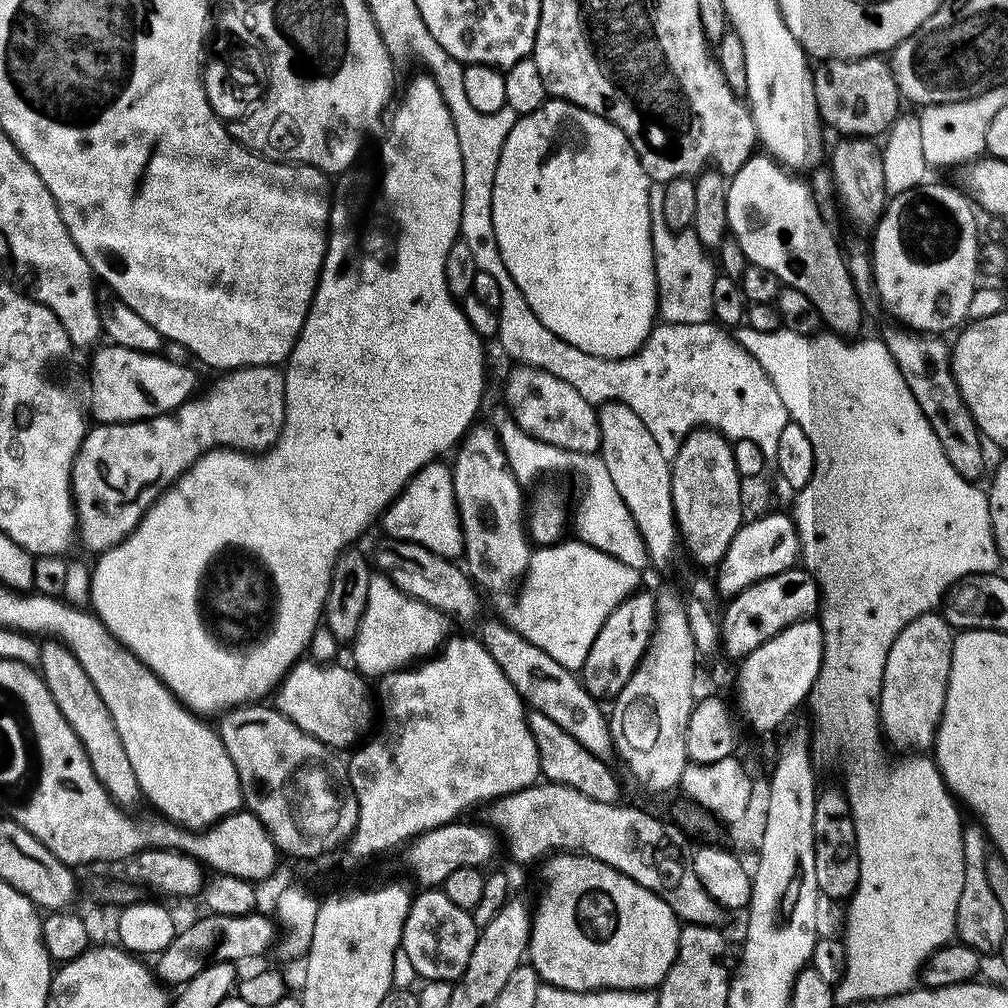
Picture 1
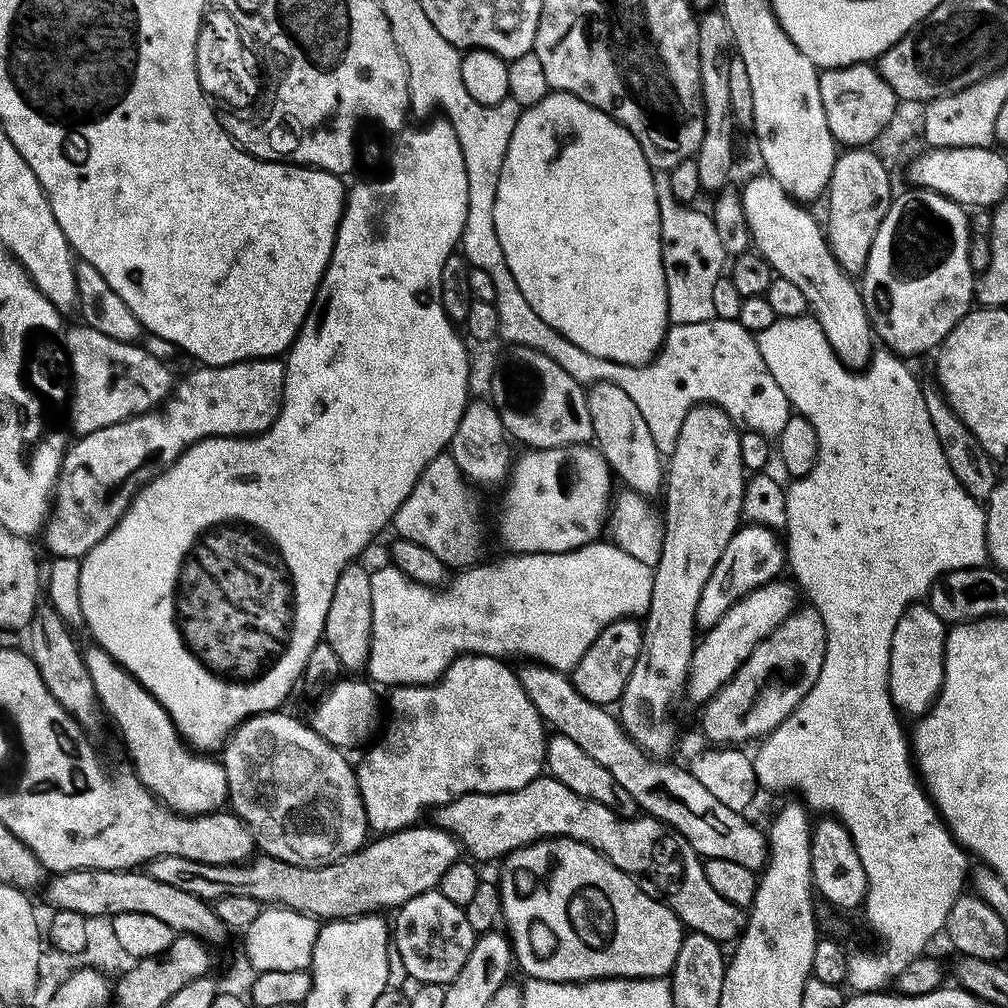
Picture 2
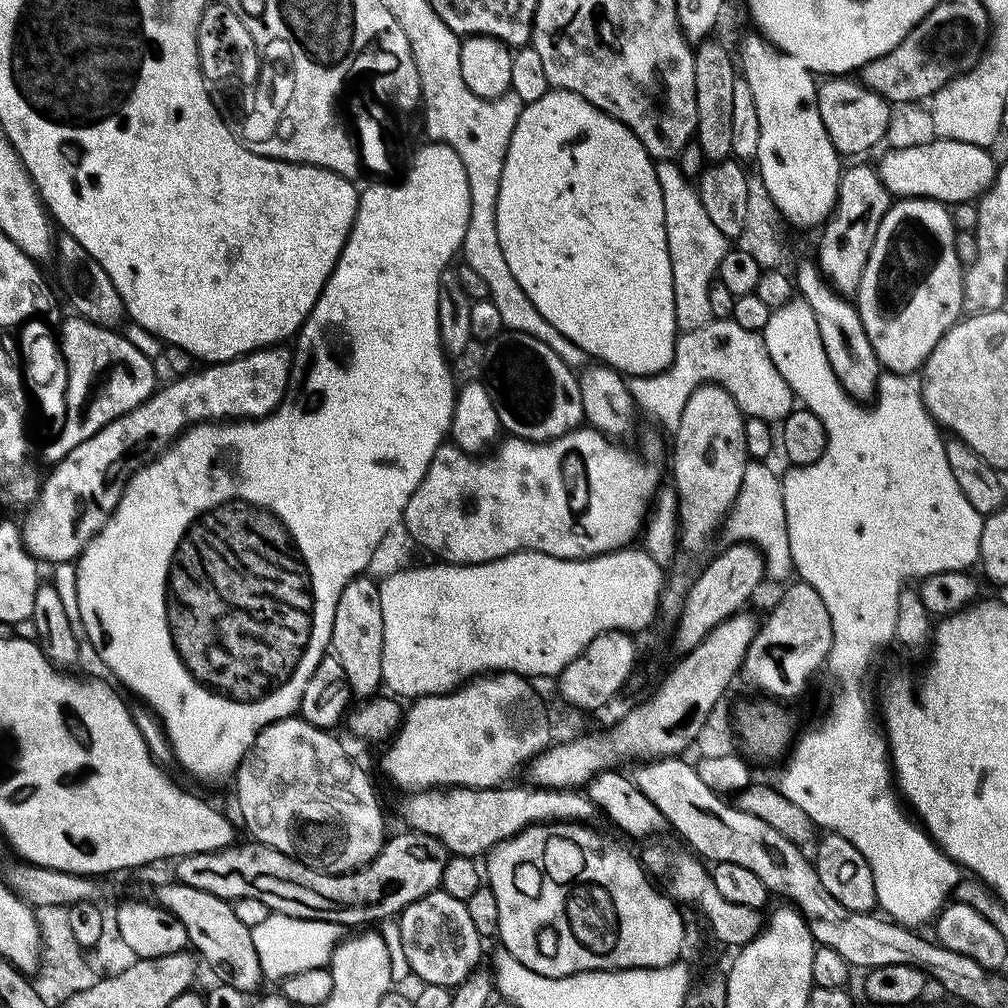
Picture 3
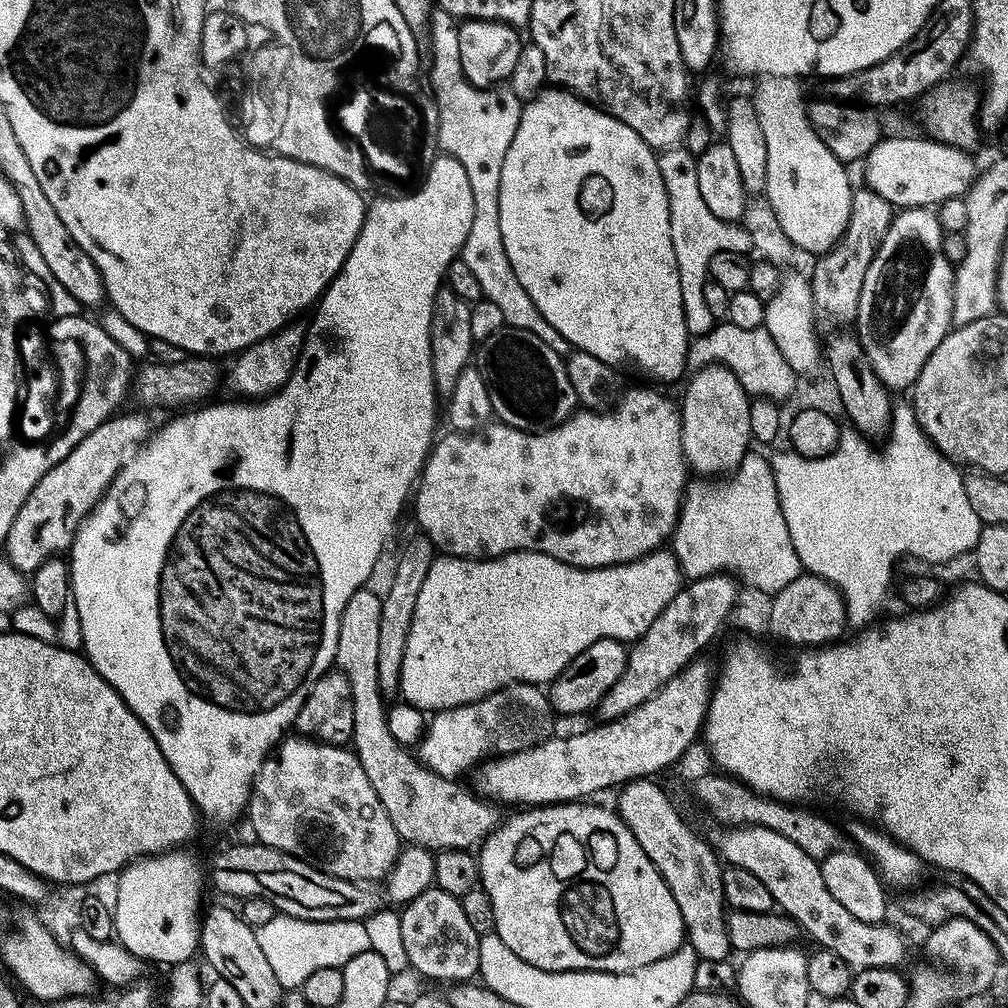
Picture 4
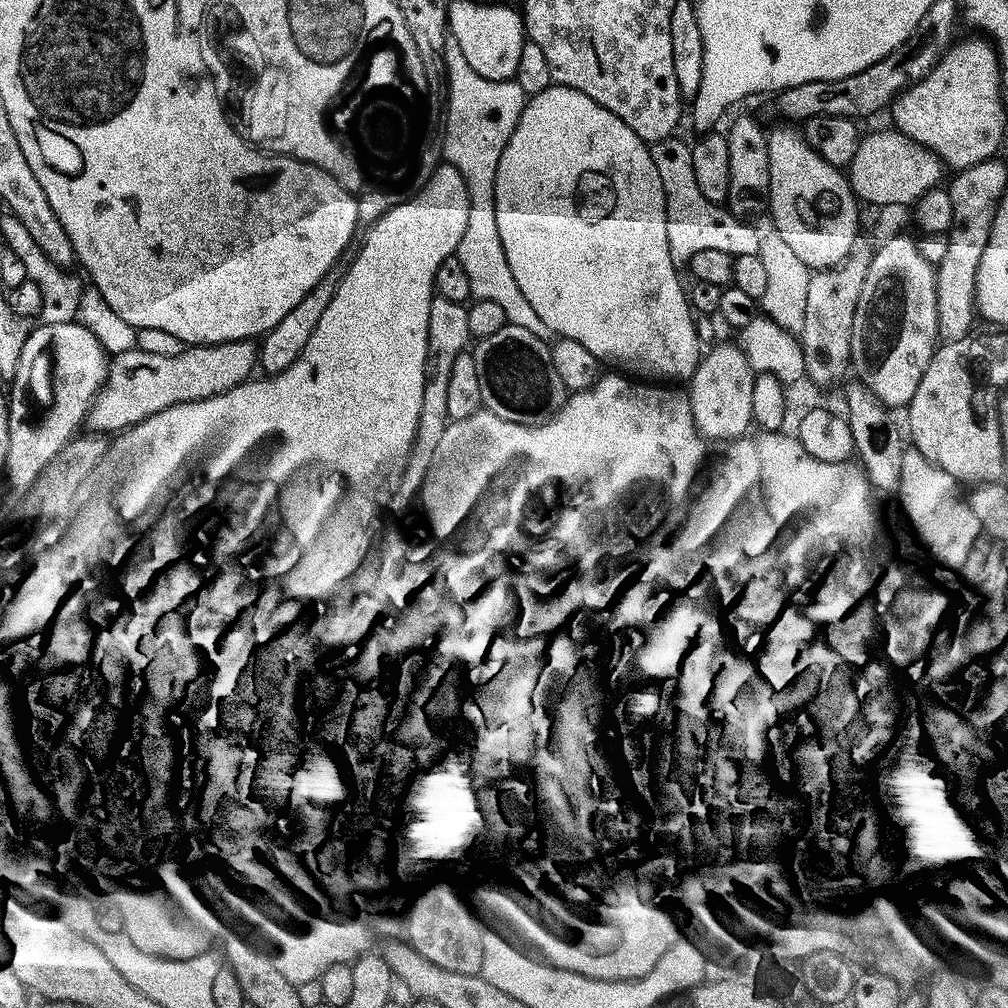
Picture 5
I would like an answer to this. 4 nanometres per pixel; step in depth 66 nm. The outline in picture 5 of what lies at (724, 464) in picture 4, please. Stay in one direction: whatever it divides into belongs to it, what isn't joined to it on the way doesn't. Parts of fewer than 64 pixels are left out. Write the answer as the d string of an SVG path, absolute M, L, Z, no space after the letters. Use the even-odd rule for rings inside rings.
M716 342L712 348L703 353L700 365L696 367L690 383L686 388L686 395L690 402L690 410L694 414L694 426L705 441L738 440L745 435L748 427L753 427L751 402L756 376L752 371L746 354L739 343L720 344Z

